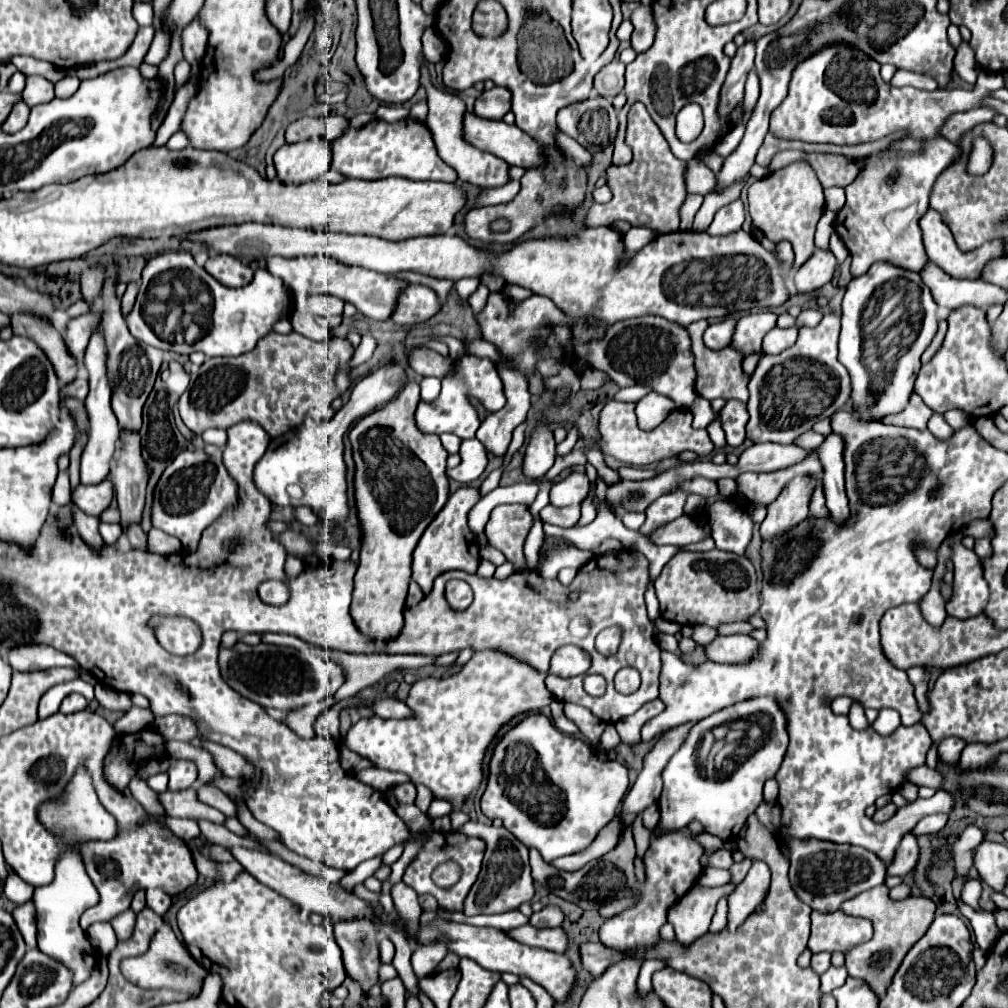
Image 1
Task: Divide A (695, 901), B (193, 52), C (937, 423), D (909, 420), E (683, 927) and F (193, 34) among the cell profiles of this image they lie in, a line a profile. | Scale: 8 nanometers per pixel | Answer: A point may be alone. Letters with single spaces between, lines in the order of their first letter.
A E
B F
C
D

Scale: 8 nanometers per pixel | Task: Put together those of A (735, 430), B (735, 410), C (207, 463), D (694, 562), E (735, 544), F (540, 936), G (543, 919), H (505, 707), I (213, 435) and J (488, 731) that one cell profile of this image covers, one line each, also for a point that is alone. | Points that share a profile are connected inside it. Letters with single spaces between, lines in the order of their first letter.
A B
C
D
E
F
G
H J
I

